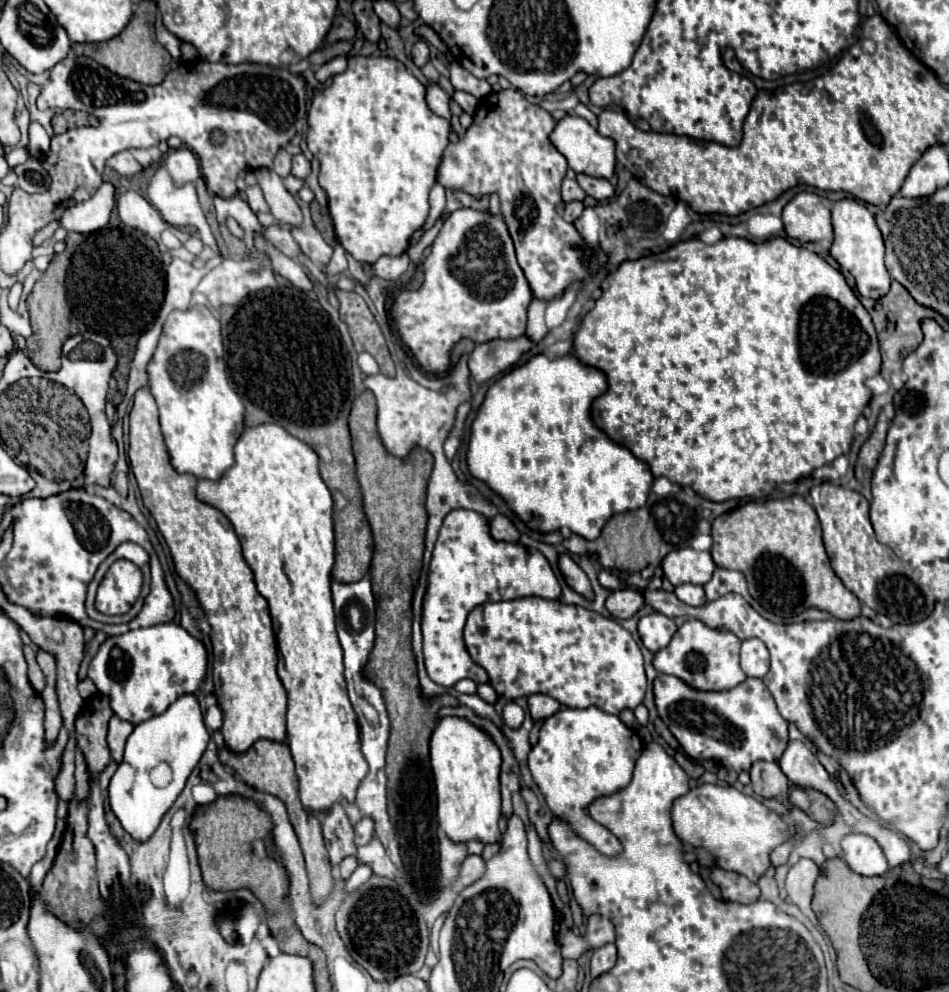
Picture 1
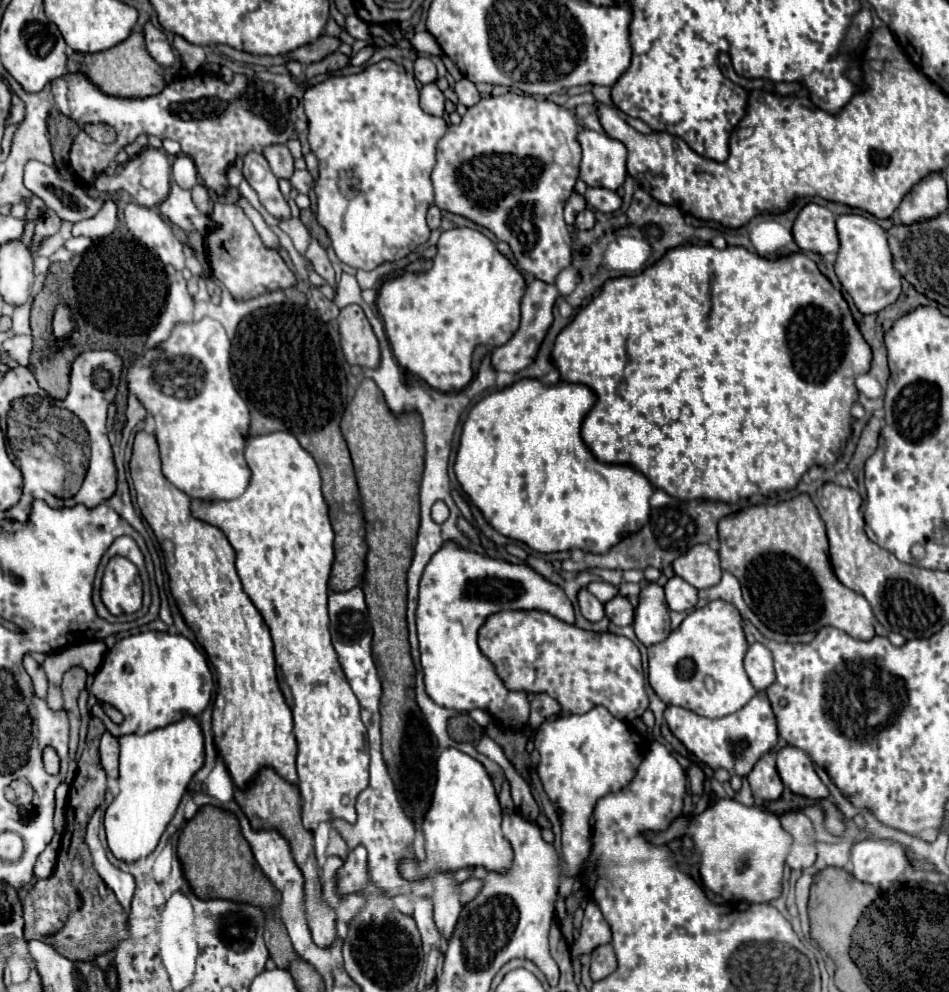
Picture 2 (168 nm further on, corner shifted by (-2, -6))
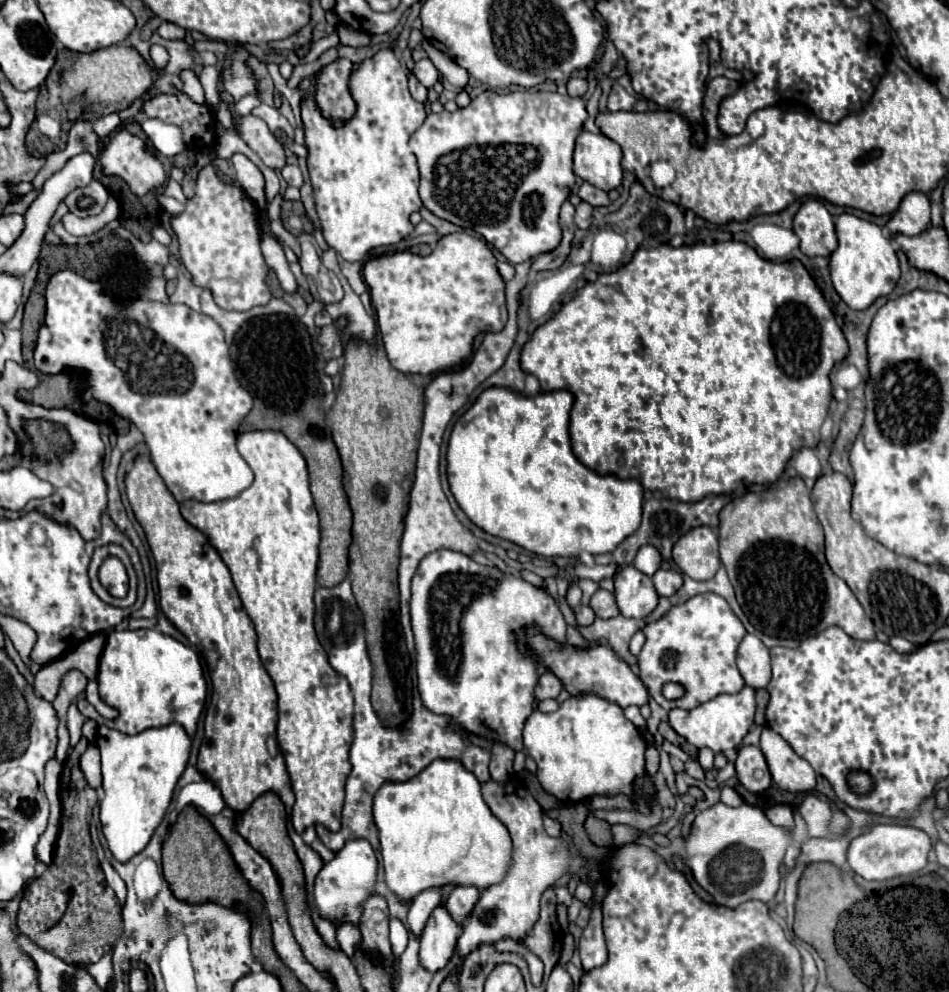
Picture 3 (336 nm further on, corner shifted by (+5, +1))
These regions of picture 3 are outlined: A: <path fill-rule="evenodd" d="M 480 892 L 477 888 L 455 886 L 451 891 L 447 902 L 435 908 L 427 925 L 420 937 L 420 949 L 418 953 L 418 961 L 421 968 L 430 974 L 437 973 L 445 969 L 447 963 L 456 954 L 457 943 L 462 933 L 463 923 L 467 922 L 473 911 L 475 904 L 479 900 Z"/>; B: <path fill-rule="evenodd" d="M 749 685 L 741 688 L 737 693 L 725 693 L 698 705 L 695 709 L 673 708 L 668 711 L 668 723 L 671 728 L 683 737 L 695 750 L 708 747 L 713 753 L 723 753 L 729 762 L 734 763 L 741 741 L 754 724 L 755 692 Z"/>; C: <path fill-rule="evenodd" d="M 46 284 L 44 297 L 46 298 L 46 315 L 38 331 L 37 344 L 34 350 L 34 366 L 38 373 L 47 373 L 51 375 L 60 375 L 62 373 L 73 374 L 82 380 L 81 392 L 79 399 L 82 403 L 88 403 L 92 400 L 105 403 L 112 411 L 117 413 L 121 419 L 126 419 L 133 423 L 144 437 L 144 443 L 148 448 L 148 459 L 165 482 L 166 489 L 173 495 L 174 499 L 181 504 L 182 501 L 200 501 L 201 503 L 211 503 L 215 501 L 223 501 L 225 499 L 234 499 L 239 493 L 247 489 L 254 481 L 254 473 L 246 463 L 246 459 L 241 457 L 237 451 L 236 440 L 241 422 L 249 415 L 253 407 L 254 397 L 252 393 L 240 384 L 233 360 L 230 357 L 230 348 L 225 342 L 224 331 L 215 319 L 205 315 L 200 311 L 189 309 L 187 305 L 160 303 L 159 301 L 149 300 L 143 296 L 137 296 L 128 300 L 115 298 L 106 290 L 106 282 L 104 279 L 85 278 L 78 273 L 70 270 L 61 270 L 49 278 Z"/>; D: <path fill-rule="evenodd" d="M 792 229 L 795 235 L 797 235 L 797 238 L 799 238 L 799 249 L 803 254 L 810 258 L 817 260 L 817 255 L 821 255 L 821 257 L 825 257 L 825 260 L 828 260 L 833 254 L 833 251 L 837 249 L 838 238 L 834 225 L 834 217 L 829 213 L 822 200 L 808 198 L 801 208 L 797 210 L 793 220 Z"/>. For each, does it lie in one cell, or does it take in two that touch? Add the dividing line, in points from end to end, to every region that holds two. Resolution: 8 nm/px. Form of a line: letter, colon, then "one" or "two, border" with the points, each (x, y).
A: two, border (443, 904), (448, 914), (460, 926)
B: one
C: one
D: one

